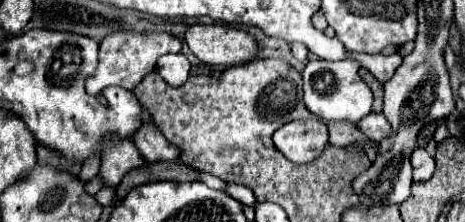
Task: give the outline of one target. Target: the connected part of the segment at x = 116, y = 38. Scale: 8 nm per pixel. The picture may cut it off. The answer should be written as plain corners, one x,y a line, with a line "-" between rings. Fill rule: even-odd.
126,30
112,32
112,34
104,36
104,40
100,42
98,68
96,68
94,76
90,76
86,80
86,92
96,96
106,86
112,86
112,84
118,84
126,90
134,90
146,74
154,72
160,56
176,54
180,50
182,50
182,42
168,32
160,32
160,34
140,34
140,32
126,32

